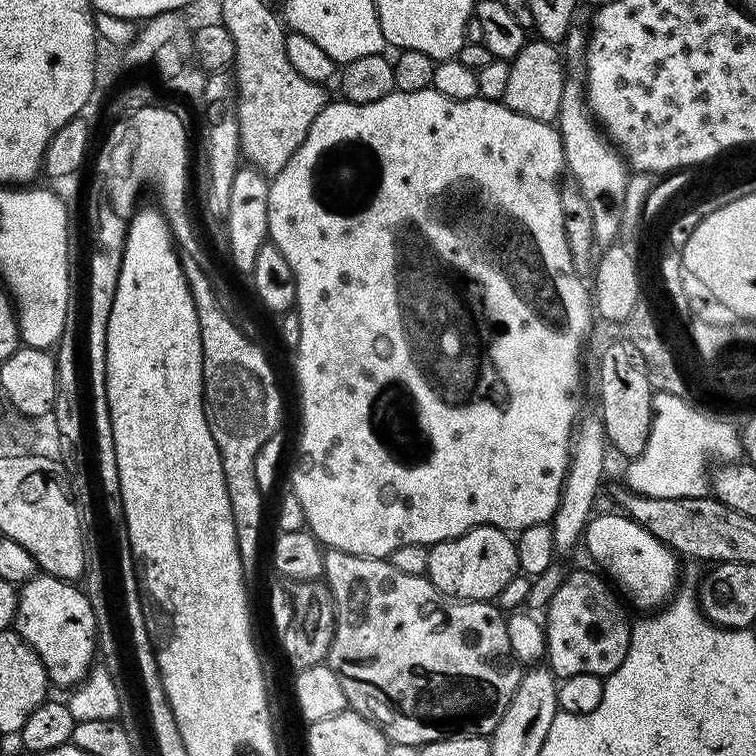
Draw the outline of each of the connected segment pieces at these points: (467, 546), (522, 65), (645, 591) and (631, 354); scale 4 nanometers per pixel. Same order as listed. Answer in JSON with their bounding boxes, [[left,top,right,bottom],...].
[[426,528,520,601],[502,38,566,124],[582,514,678,610],[598,342,653,458]]

